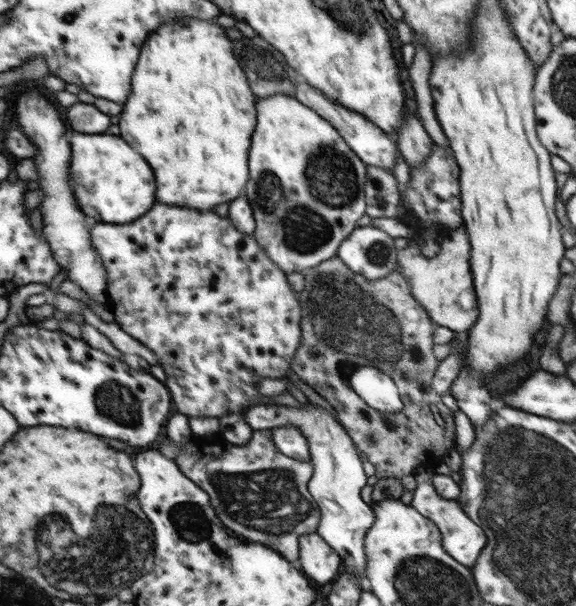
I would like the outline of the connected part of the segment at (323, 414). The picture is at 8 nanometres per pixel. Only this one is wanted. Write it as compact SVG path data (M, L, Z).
M309 400L298 407L290 405L255 404L245 410L245 420L252 430L265 430L296 426L309 442L314 471L308 482L308 492L320 509L317 534L339 554L345 570L360 578L360 589L366 590L366 554L363 537L374 523L372 507L361 499L361 490L367 486L359 451L353 439L331 412L319 408Z

